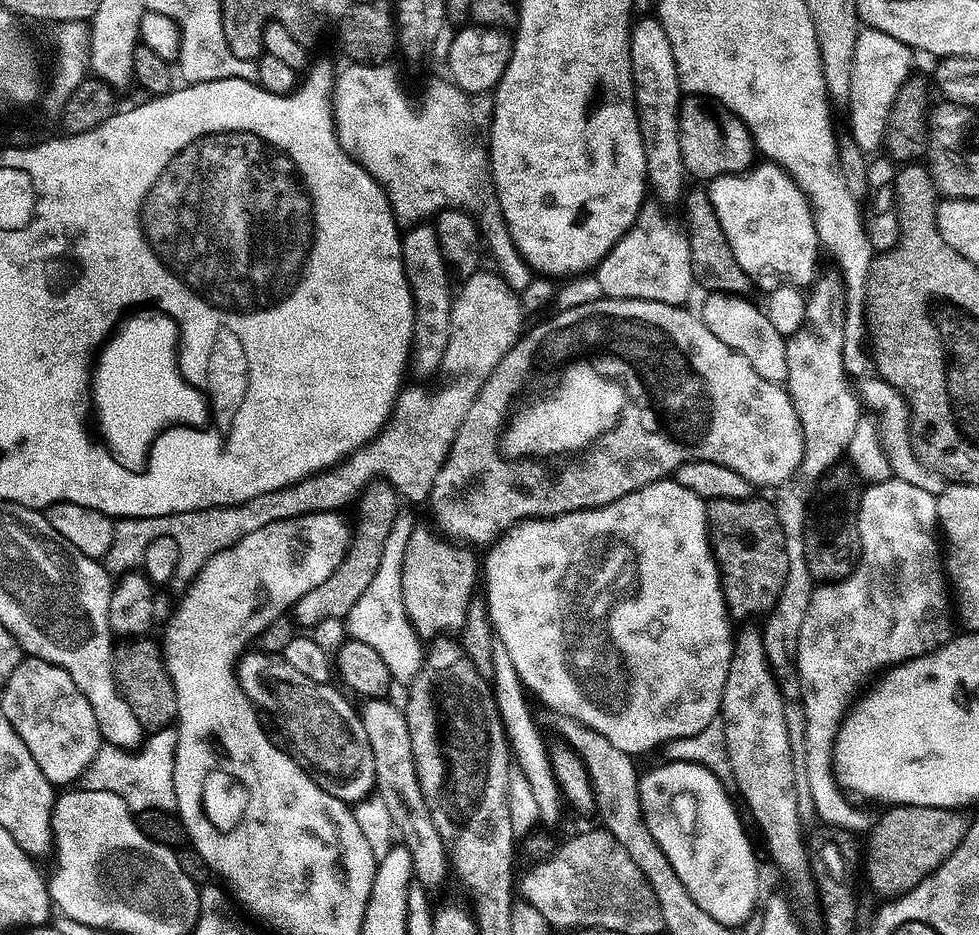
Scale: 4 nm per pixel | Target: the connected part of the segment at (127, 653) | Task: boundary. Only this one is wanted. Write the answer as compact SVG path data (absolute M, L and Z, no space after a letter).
M152 638L133 639L120 645L114 652L116 684L126 702L130 702L130 710L134 710L138 722L142 722L142 726L149 733L171 729L180 718L178 694L172 675L167 672L167 662L164 661L161 645L157 642L155 644Z

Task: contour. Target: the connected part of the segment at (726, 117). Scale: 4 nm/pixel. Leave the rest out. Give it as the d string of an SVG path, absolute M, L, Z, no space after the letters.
M688 96L680 106L680 149L685 171L700 180L711 182L722 176L743 175L754 165L756 145L745 123L728 112L706 110L707 101Z

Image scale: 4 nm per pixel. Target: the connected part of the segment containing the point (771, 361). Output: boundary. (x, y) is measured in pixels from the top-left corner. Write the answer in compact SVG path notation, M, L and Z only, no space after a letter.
M712 294L707 298L709 300L704 304L702 319L710 334L726 342L726 346L730 346L730 350L734 350L737 356L746 358L757 374L766 378L766 382L783 385L788 379L788 340L771 325L767 311L763 307L755 308L751 299L739 295Z

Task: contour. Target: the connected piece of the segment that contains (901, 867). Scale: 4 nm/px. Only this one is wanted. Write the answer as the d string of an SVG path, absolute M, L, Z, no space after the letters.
M903 806L893 807L884 816L884 821L879 821L878 827L871 833L872 853L868 856L868 880L872 883L872 888L878 895L883 898L895 898L897 896L905 896L908 892L912 892L915 888L921 887L925 883L924 879L935 877L936 873L945 862L954 854L956 850L956 836L960 836L960 832L956 832L956 828L960 828L960 820L952 820L952 816L940 816L940 808L905 808Z

